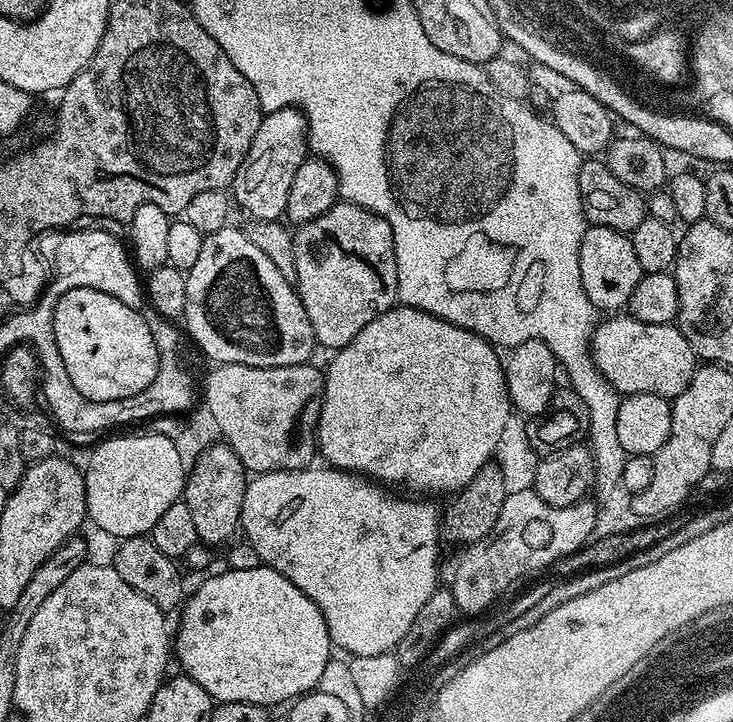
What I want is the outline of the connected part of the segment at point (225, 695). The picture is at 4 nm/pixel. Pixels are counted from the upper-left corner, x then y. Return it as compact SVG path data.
M270 567L223 571L217 576L210 577L209 580L202 581L193 592L191 589L190 595L183 601L182 611L179 613L181 614L180 629L177 632L175 629L174 632L174 660L184 667L181 668L183 675L198 682L198 686L202 686L202 690L209 692L213 701L219 703L244 702L271 706L270 704L280 704L283 700L295 701L305 692L313 691L320 683L322 670L326 670L326 662L334 656L334 645L330 638L330 630L326 626L326 618L322 618L322 610L318 610L318 606L314 606L314 602L310 602L310 598L306 598L306 594L302 594L302 590L294 586L294 582L290 582L290 578L278 574Z

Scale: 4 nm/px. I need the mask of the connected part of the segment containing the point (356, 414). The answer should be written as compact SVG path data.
M394 306L386 314L374 318L374 322L362 326L362 330L358 330L354 339L333 356L336 357L329 362L324 372L324 394L320 397L320 418L316 422L318 452L322 460L324 456L325 465L338 468L342 472L355 472L358 476L379 482L384 486L405 484L409 488L407 491L412 494L428 494L424 492L455 494L466 487L470 478L474 478L474 474L478 474L478 470L482 470L484 465L495 457L498 438L501 437L506 420L508 416L513 415L514 409L504 381L501 353L488 340L417 308Z

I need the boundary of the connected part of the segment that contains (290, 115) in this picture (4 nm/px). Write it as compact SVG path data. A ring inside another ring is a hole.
M283 108L267 113L258 126L258 134L254 134L254 142L250 142L250 150L238 166L236 177L230 185L230 196L237 209L241 208L246 215L257 220L280 220L286 210L286 202L290 198L290 185L294 182L294 174L298 174L298 166L309 159L308 123L299 108Z

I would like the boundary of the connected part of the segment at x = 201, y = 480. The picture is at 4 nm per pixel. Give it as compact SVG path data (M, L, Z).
M223 442L210 445L191 465L186 476L182 502L190 506L190 514L194 518L201 545L227 545L233 539L231 536L237 535L242 514L242 498L248 482L249 477L238 454L234 454L234 450L230 450L230 446Z

